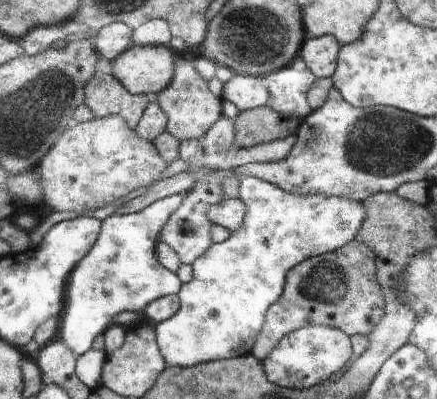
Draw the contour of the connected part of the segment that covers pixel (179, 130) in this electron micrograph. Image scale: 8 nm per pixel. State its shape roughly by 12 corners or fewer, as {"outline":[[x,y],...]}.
{"outline":[[183,53],[171,85],[154,99],[179,143],[204,138],[220,101]]}

